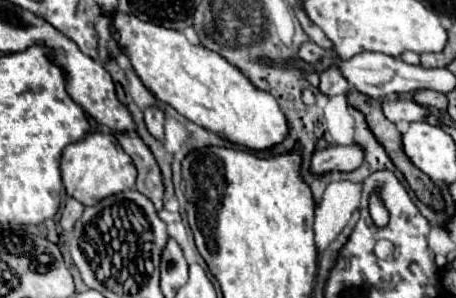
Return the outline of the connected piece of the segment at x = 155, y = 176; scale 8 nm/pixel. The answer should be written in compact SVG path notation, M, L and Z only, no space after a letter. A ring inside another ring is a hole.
M115 132L115 136L119 138L119 144L123 146L123 150L133 158L139 176L137 176L137 184L135 188L145 194L157 210L163 208L163 194L165 194L165 184L163 184L163 176L161 176L161 168L153 156L153 152L143 144L143 140L135 134L119 134Z

